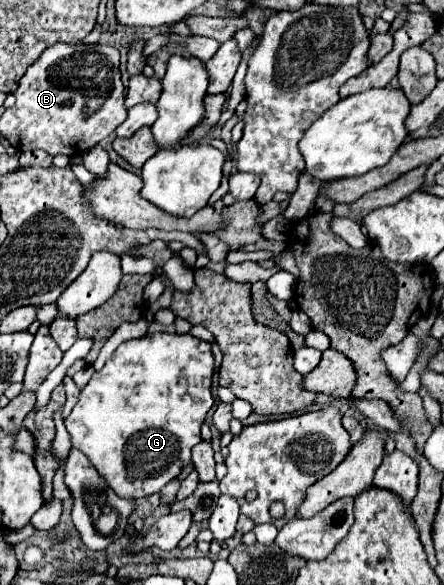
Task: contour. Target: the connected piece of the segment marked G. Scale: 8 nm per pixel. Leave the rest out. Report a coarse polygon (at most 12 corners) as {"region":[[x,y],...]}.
{"region":[[123,342],[65,420],[121,498],[191,462],[211,346]]}

